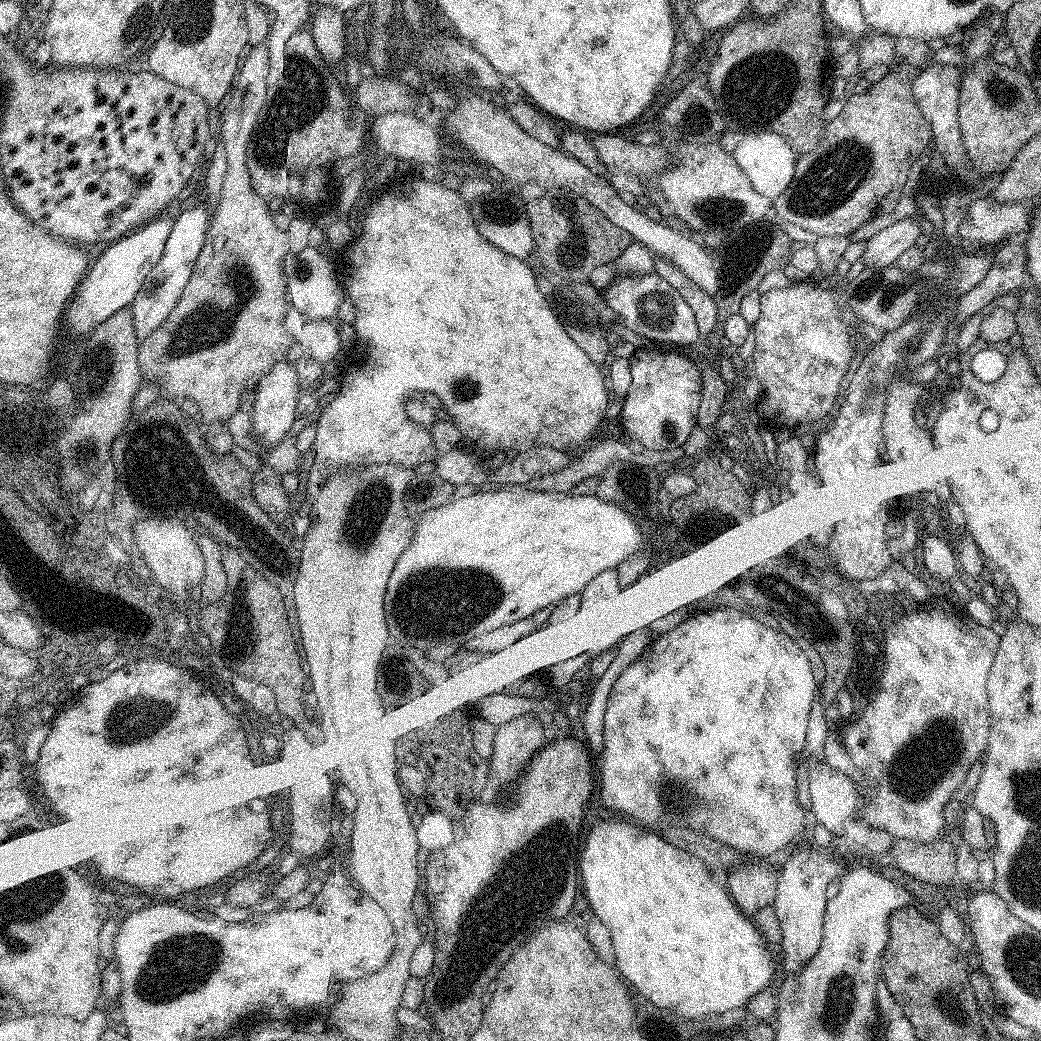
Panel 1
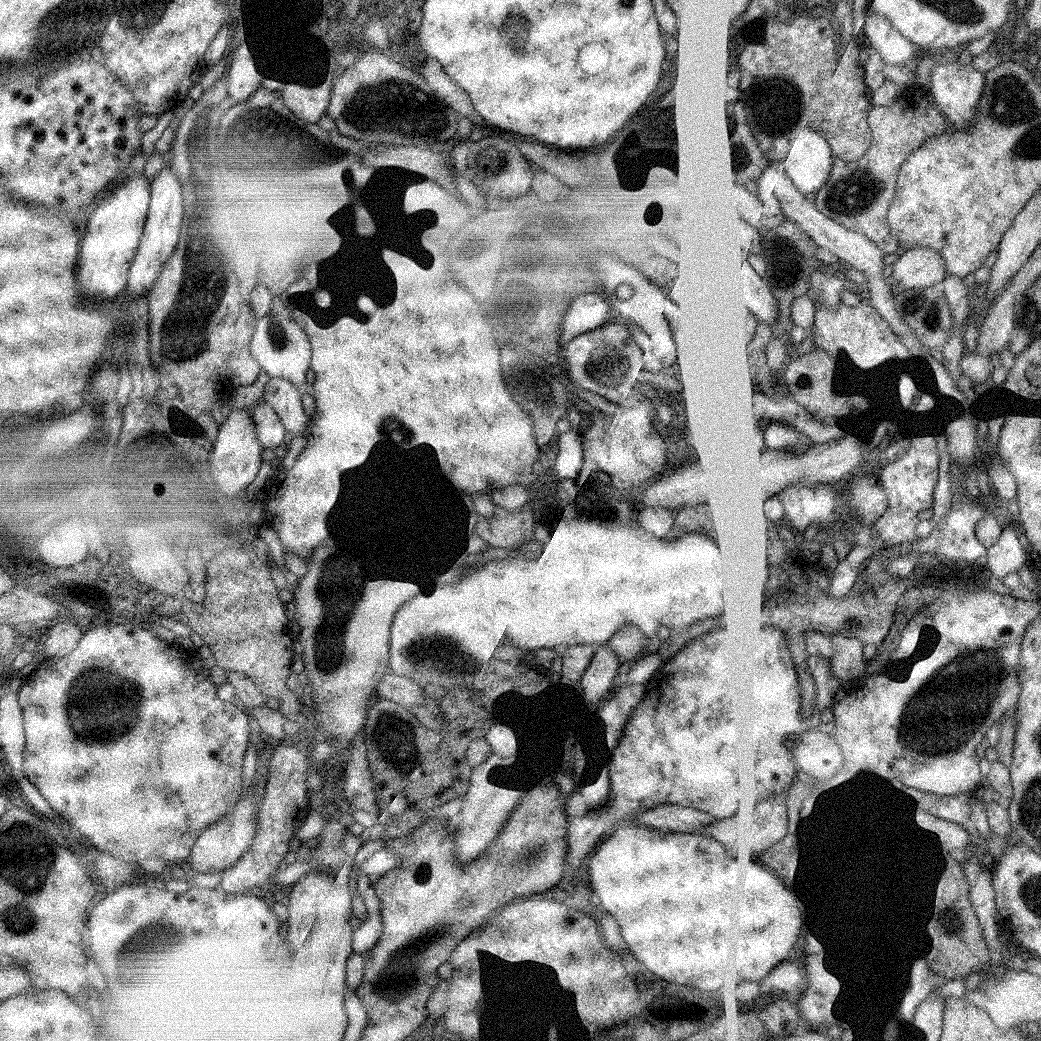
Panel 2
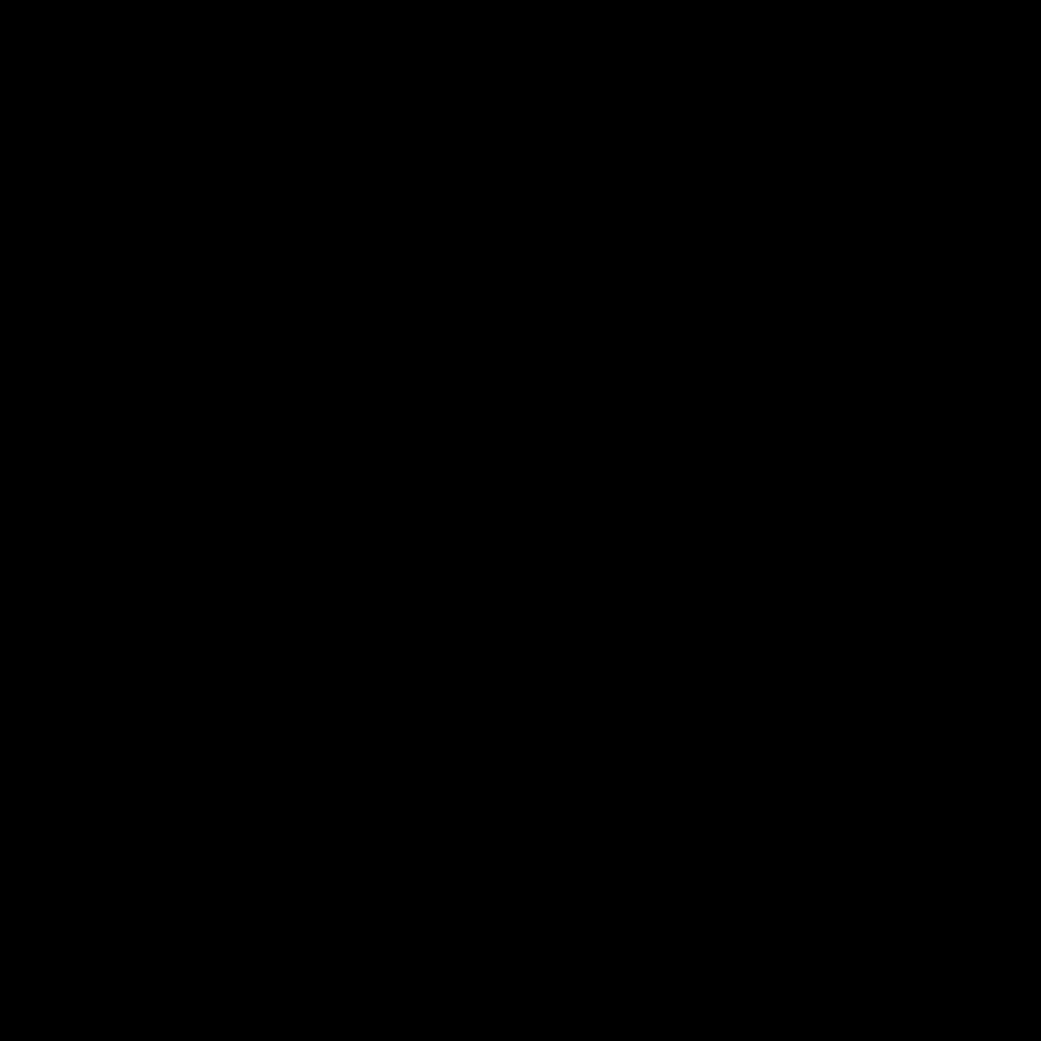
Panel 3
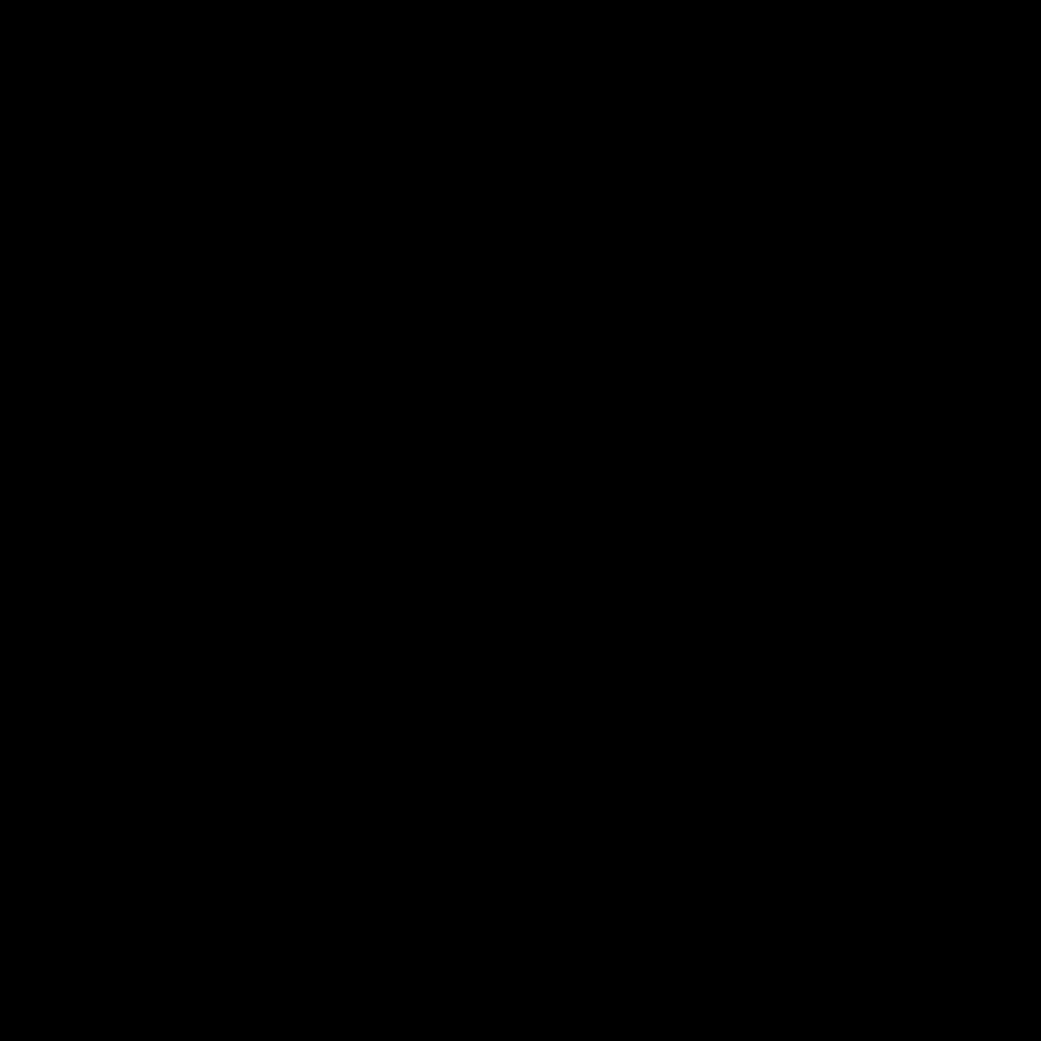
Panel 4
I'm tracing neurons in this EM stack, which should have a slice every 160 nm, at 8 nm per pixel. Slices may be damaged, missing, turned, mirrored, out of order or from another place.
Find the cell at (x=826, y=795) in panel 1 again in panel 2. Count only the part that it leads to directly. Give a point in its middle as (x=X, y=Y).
(x=817, y=756)

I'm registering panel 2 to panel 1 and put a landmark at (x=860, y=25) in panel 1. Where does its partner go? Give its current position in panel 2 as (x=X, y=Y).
(x=888, y=34)

